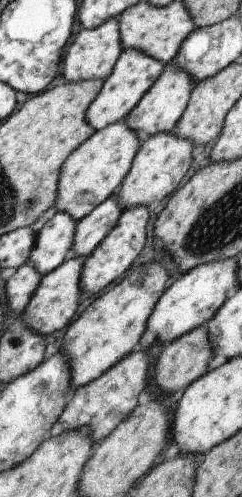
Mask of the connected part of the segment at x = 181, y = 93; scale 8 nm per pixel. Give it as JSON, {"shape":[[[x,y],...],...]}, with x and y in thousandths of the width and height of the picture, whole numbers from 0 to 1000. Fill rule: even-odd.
{"shape":[[[702,125],[682,127],[657,155],[574,199],[566,211],[512,235],[517,252],[554,264],[579,282],[715,264],[719,252],[773,211],[798,171],[802,167],[760,141]]]}

